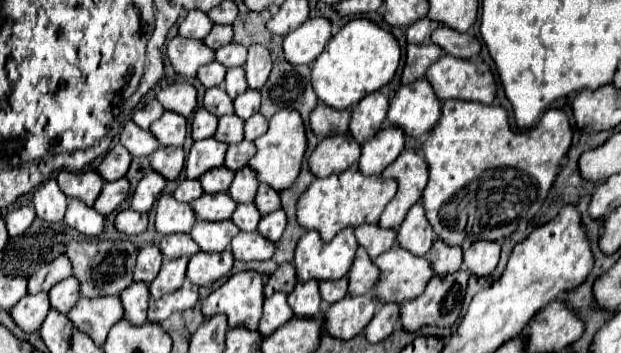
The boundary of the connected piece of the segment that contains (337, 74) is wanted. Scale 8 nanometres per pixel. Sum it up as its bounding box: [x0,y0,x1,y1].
[312,18,400,110]

